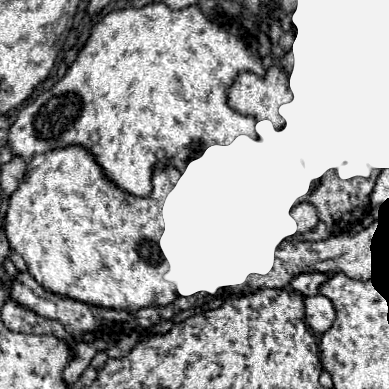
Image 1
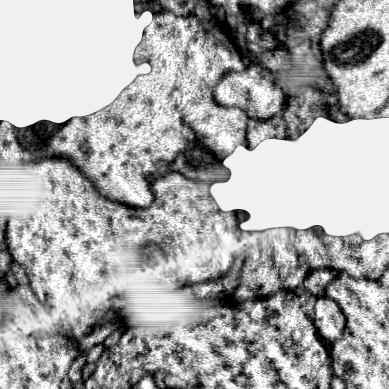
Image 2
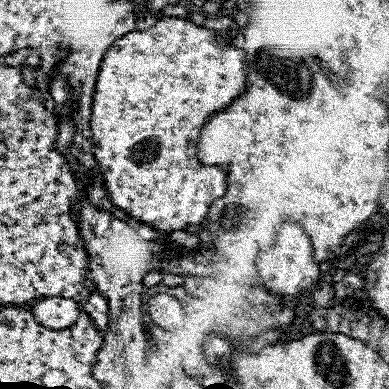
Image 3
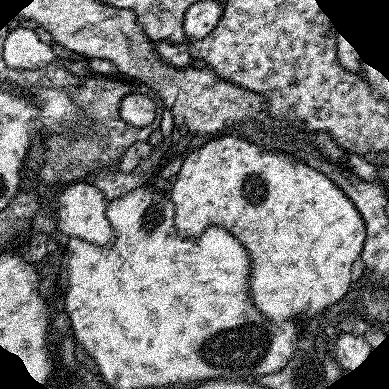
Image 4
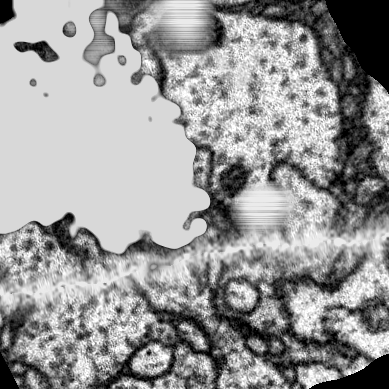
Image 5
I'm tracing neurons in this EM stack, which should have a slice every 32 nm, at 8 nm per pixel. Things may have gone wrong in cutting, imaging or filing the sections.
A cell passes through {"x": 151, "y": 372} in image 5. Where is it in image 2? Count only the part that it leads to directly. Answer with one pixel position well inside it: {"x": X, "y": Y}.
{"x": 330, "y": 317}

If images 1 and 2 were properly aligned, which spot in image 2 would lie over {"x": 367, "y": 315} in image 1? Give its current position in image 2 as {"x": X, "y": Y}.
{"x": 378, "y": 319}

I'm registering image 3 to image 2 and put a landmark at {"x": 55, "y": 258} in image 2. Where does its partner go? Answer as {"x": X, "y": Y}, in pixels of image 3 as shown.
{"x": 153, "y": 61}

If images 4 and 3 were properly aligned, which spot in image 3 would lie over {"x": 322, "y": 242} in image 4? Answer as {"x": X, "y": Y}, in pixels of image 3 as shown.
{"x": 148, "y": 68}

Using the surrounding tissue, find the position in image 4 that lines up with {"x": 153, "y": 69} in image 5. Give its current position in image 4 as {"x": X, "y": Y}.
{"x": 264, "y": 301}

